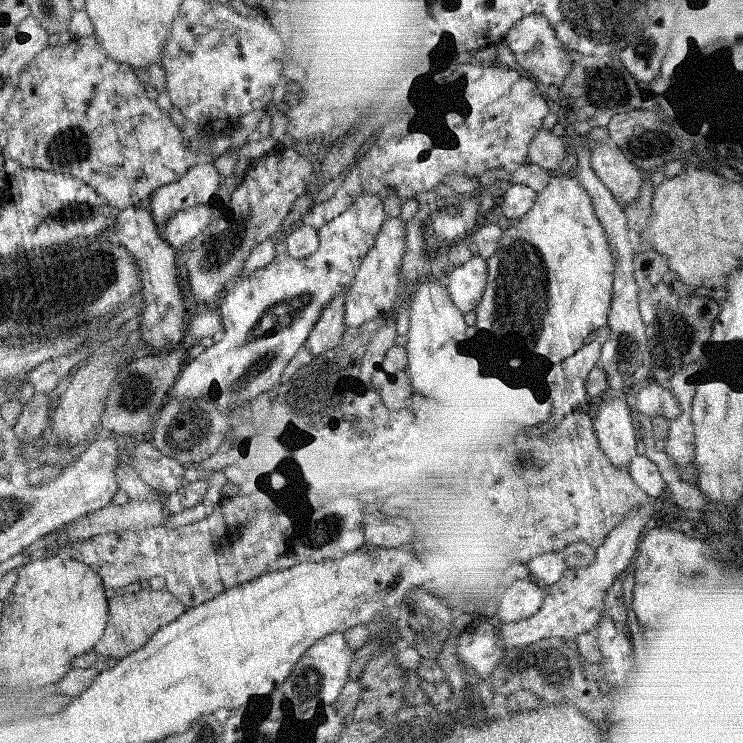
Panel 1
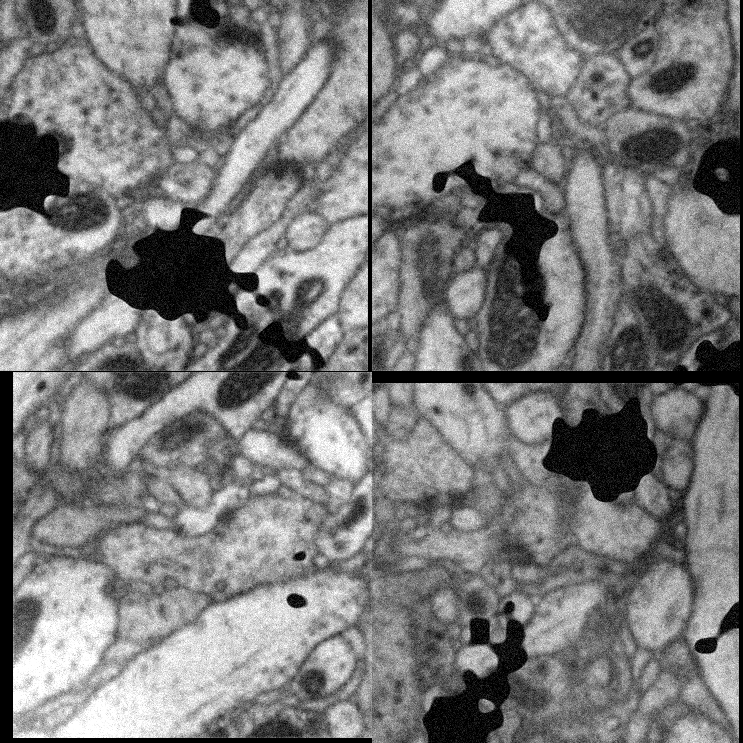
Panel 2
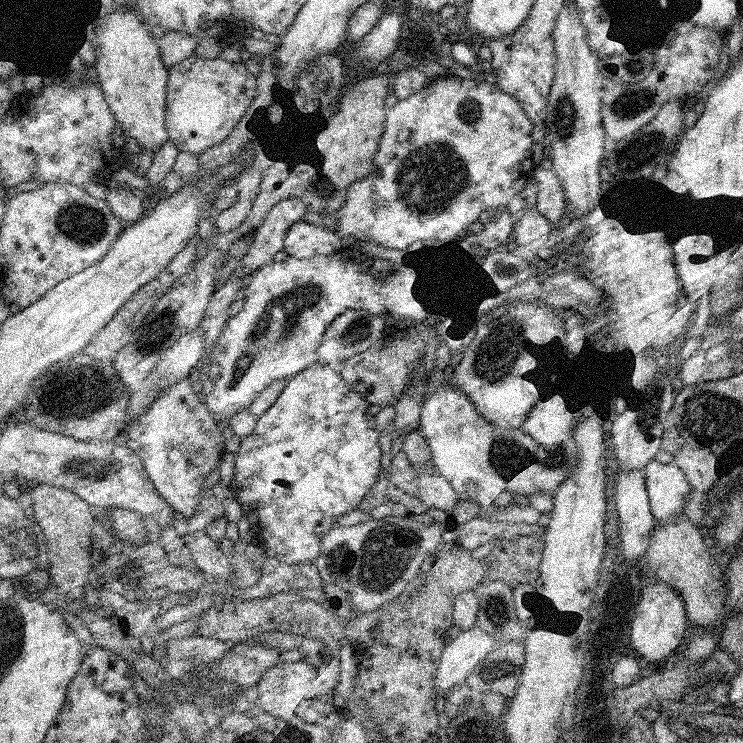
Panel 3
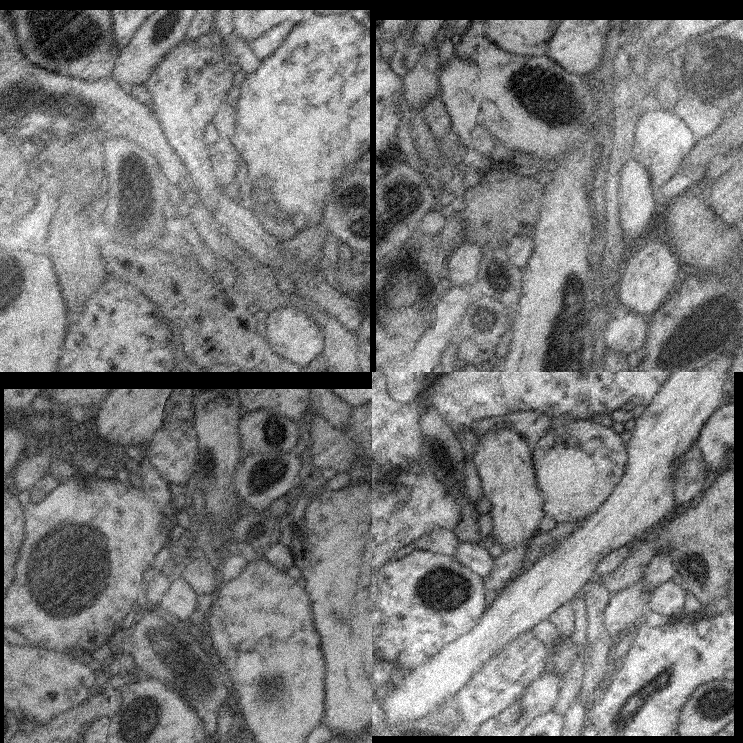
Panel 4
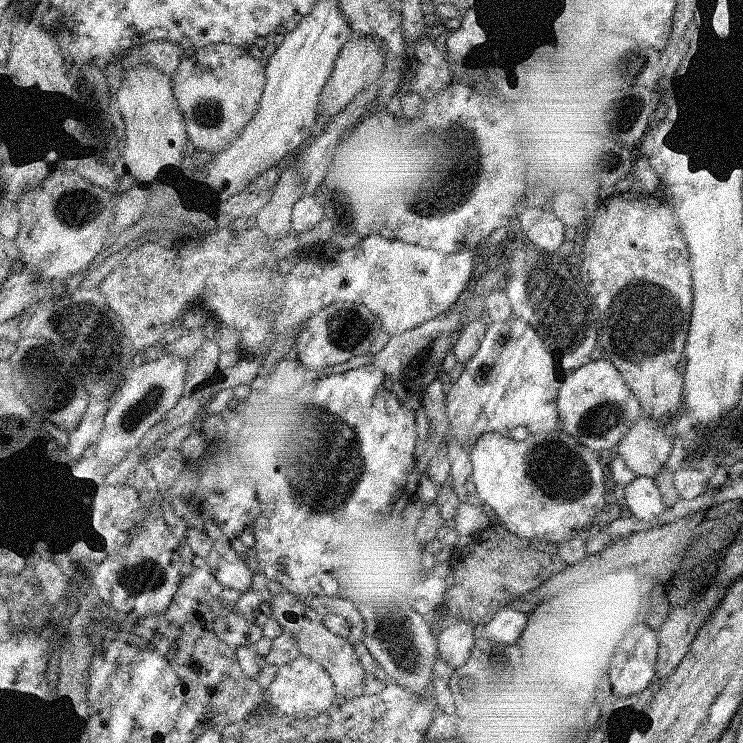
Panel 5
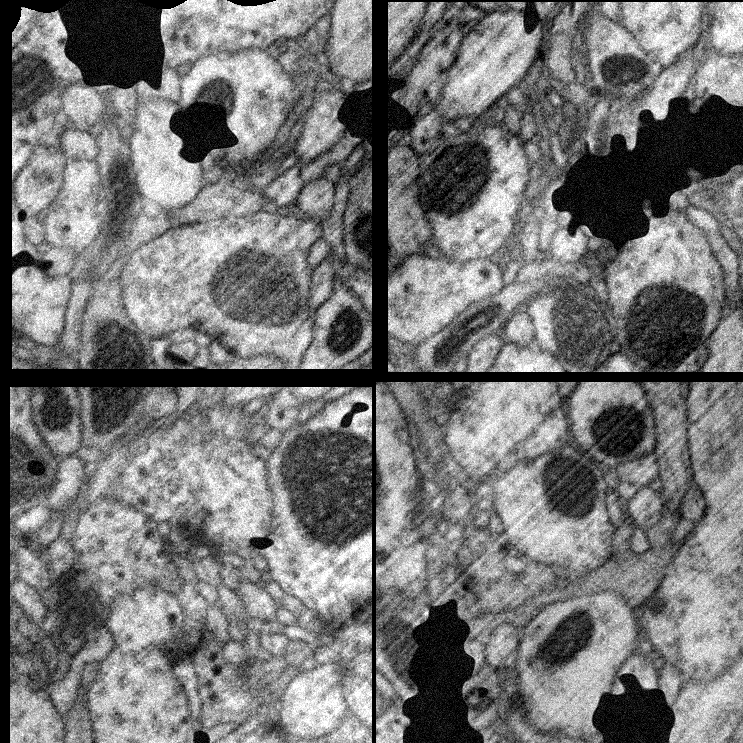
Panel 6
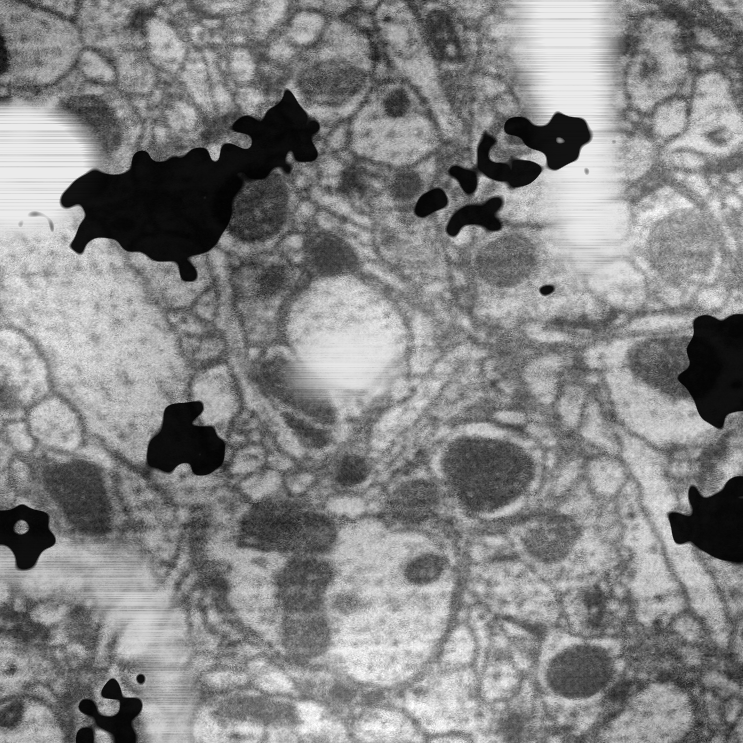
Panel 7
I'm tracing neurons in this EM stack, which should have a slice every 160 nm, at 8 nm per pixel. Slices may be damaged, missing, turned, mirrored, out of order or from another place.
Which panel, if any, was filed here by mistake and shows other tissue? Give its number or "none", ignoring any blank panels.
7

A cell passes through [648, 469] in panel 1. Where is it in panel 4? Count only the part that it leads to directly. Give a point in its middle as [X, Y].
[665, 142]

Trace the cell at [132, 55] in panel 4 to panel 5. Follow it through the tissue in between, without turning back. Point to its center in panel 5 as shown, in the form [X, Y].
[154, 388]

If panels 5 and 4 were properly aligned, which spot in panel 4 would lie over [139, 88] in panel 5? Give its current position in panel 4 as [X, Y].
[498, 466]

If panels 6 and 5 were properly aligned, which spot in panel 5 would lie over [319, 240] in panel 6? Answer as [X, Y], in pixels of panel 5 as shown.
[308, 243]

